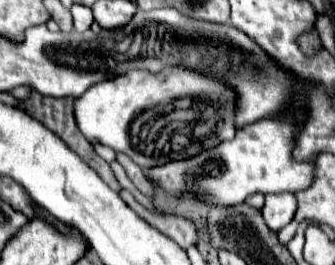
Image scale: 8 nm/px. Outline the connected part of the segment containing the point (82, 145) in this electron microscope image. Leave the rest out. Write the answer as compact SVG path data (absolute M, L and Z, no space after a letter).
M37 92L31 94L29 100L23 100L21 110L37 118L43 126L47 126L51 132L55 132L73 152L81 154L81 158L97 170L97 174L115 190L121 192L121 184L115 180L115 174L111 166L97 156L93 146L85 140L85 136L79 132L75 118L73 118L73 98L45 98Z

